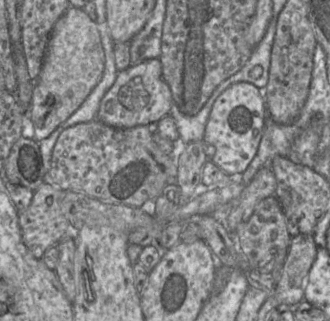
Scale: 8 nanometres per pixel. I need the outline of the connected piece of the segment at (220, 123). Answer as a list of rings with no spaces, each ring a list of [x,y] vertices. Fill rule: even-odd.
[[[248,82],[228,87],[215,101],[206,124],[203,142],[208,158],[228,175],[240,175],[255,157],[268,115],[264,90]]]

